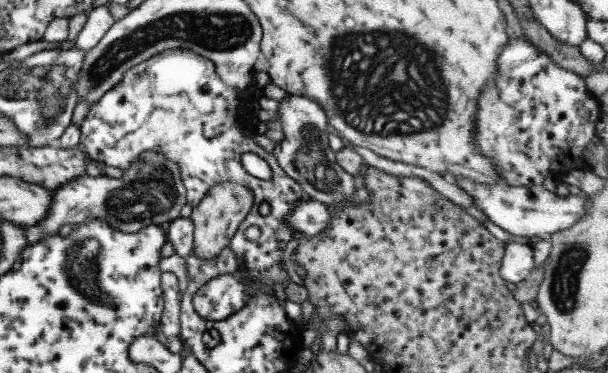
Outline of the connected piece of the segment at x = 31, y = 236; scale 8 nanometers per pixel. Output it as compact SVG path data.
M142 152L136 162L132 162L120 179L80 176L66 182L52 192L50 207L46 215L26 231L26 245L34 246L38 240L57 234L61 226L84 224L92 218L106 222L110 228L120 232L136 232L144 226L169 223L180 217L184 206L185 189L179 178L178 166L164 158L160 152Z

